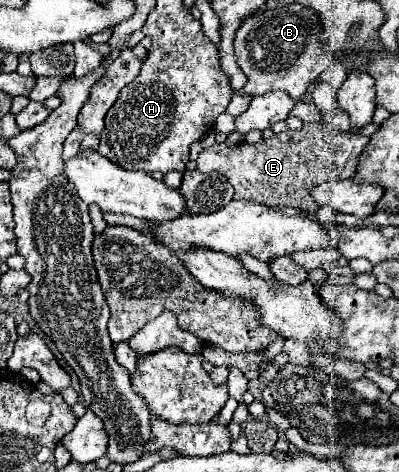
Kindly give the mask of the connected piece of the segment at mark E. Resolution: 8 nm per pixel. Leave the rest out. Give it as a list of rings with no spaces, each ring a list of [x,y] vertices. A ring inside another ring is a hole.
[[[317,123],[317,125],[303,125],[299,131],[283,131],[273,135],[271,139],[261,139],[259,143],[237,143],[235,147],[229,147],[227,143],[215,143],[209,149],[203,149],[203,153],[197,159],[197,167],[209,169],[209,171],[219,171],[223,173],[229,183],[235,189],[233,199],[245,199],[245,201],[255,201],[267,207],[293,207],[301,213],[305,213],[309,219],[317,219],[319,205],[311,197],[311,189],[317,187],[319,183],[331,181],[331,179],[351,179],[357,173],[359,167],[359,157],[369,143],[369,137],[357,135],[351,137],[349,133],[335,131],[329,123]]]

